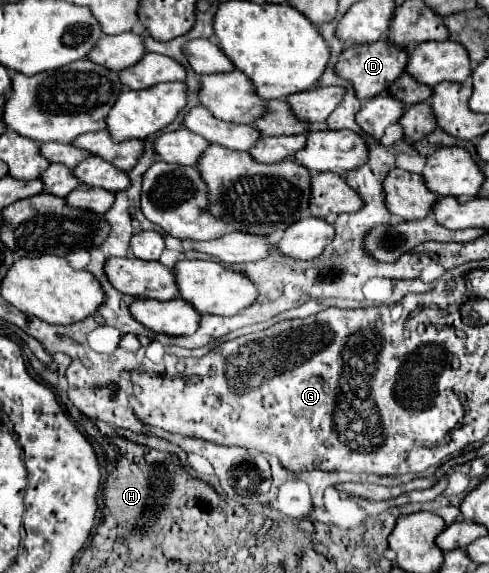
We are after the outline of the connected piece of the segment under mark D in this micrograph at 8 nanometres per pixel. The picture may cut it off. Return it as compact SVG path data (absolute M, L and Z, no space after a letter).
M378 40L372 44L344 48L344 52L340 54L334 66L334 72L352 84L358 100L368 100L382 94L388 88L388 84L394 82L404 72L406 62L408 62L408 54L404 50L398 50L396 46L388 46L386 40Z

